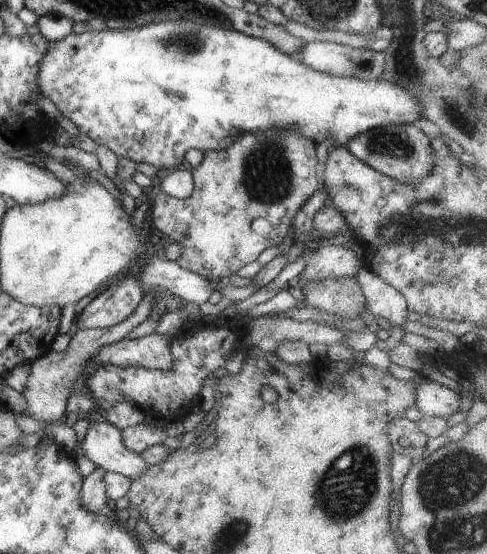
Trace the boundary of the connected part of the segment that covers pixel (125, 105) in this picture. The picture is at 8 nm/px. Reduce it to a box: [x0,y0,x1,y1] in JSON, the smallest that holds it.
[38,19,423,170]

